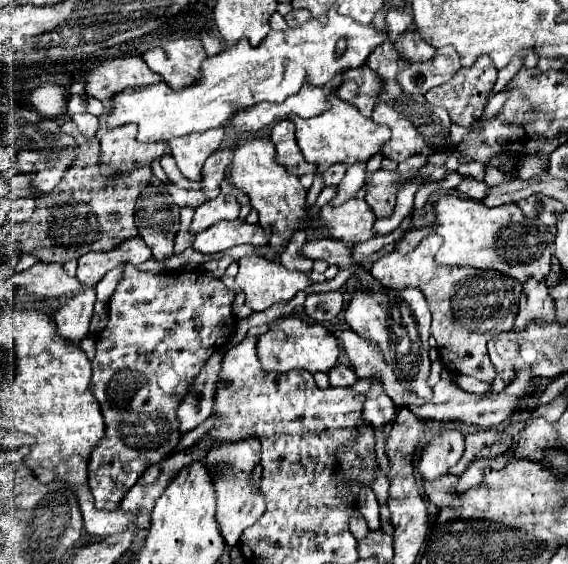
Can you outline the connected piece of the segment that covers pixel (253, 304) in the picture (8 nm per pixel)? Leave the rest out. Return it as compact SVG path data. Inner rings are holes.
M248 255L238 261L240 271L236 275L236 285L246 293L246 303L252 311L266 311L276 303L290 301L298 291L304 291L308 285L312 285L308 273L298 273L298 271L288 271L280 263L274 263L266 257L258 255Z

